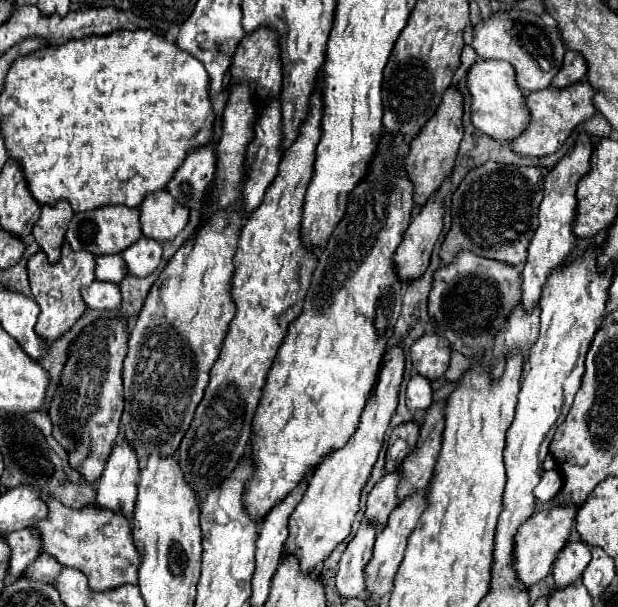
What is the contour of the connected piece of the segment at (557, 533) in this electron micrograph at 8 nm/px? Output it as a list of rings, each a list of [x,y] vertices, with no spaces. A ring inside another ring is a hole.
[[[573,504],[553,506],[551,510],[543,510],[543,512],[533,514],[525,524],[519,526],[515,540],[513,540],[515,542],[513,544],[513,570],[515,570],[517,580],[525,588],[537,584],[539,580],[543,580],[549,574],[557,550],[561,550],[561,546],[571,536],[575,514],[577,514],[577,506],[573,506]]]

